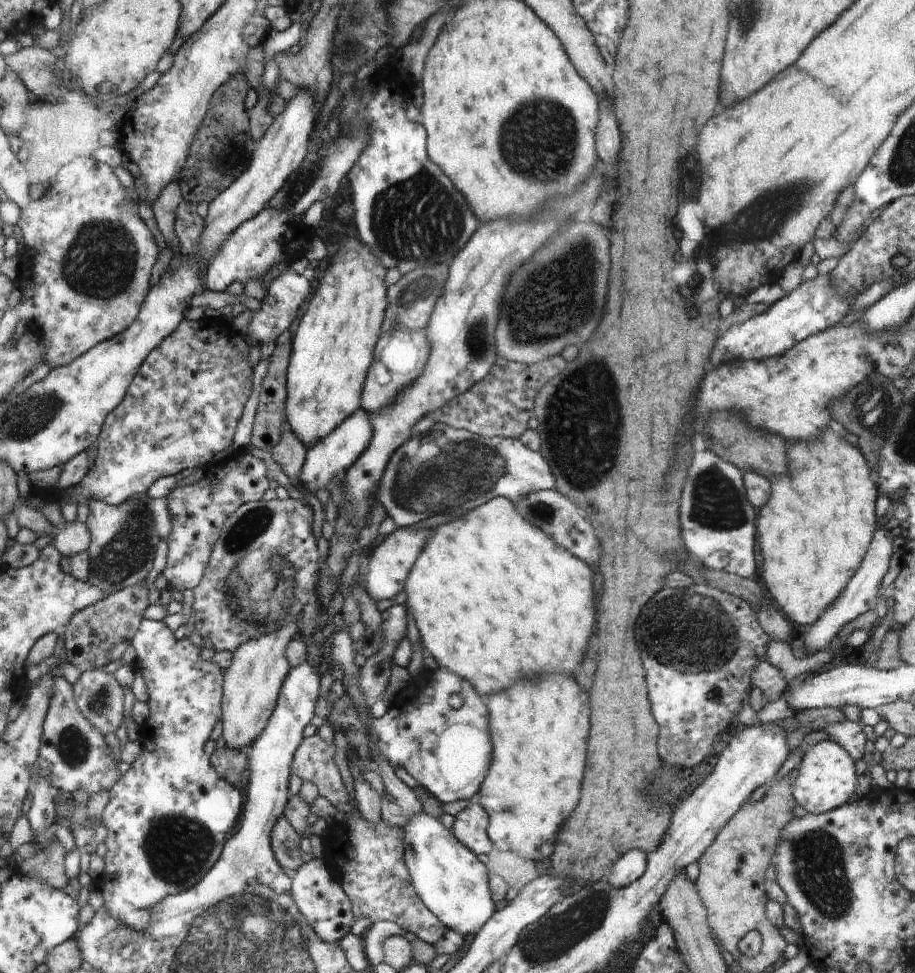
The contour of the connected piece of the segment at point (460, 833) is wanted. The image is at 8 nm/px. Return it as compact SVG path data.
M471 803L454 816L453 834L464 846L474 854L485 856L493 848L493 840L489 837L489 813L478 803Z

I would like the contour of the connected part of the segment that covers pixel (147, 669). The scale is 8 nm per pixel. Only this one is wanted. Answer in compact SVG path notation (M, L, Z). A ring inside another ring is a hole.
M144 619L136 638L135 650L141 662L140 673L149 693L150 716L139 737L143 752L132 768L110 791L111 799L103 812L108 825L108 852L103 874L111 878L101 892L108 910L126 926L148 930L152 910L169 896L193 889L221 860L226 843L239 828L245 812L245 793L230 784L214 768L206 744L216 724L223 720L226 672L212 660L202 659L202 644L190 638L175 638L163 620Z

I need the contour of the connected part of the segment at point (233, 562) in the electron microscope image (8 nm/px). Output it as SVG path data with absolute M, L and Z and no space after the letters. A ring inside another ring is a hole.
M294 494L286 499L248 502L230 516L214 549L204 581L194 589L194 628L205 640L211 640L216 650L235 653L248 640L272 634L284 624L298 620L304 606L314 596L314 584L318 582L316 574L320 574L321 570L322 558L312 534L312 518L312 507Z

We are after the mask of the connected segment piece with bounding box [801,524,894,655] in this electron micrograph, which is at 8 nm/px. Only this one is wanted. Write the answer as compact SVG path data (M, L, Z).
M881 524L879 526L873 544L870 545L869 553L866 554L865 560L861 562L861 568L850 578L849 584L845 586L840 596L830 604L830 608L813 625L806 629L805 636L801 639L801 644L805 646L810 655L822 649L828 649L830 642L836 638L844 624L852 622L854 618L868 610L876 610L876 606L881 598L879 591L882 580L889 569L888 564L892 556L892 541L894 538L891 535L891 531L886 529L885 525Z

